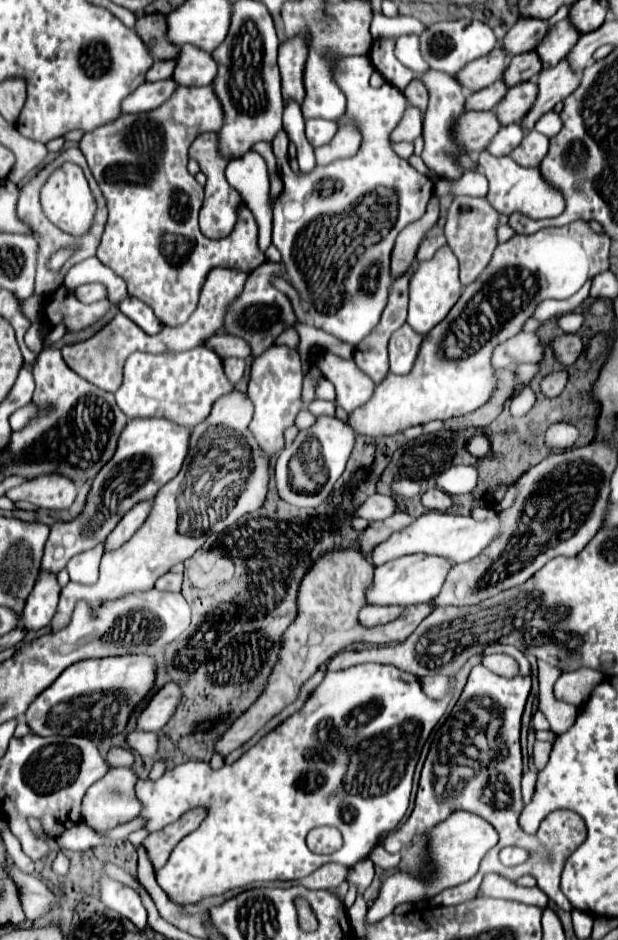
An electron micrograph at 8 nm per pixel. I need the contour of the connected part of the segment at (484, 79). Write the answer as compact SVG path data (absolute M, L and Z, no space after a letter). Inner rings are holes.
M495 47L485 57L479 57L475 61L467 63L467 67L463 67L463 71L459 71L459 75L455 79L467 91L479 91L479 89L489 87L491 83L499 81L503 71L507 69L507 65L509 65L507 55L503 53L501 47Z

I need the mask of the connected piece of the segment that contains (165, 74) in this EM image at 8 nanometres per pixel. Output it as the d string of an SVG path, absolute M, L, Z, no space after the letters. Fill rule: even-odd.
M157 61L151 71L147 71L147 81L159 81L159 79L169 79L173 75L175 61Z

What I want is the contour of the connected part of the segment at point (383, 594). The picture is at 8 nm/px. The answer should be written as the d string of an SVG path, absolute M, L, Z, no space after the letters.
M407 555L395 561L389 561L375 569L375 577L371 587L365 591L365 603L367 605L415 605L415 603L427 603L435 595L439 595L445 577L453 563L443 557L431 557L431 555Z

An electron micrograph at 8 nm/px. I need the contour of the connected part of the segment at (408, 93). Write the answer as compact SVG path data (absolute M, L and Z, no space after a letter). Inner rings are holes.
M413 79L413 81L407 85L407 89L403 91L403 95L407 97L407 103L409 103L411 107L419 107L419 111L423 111L423 113L425 113L429 95L427 95L425 85L423 85L419 79Z

